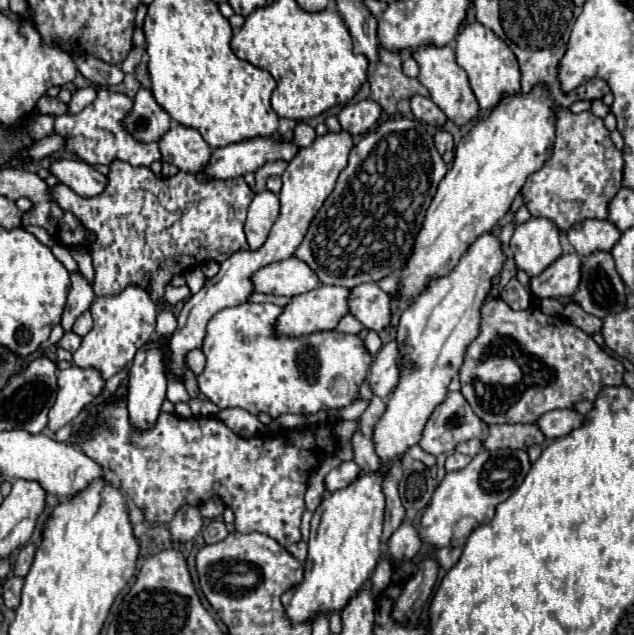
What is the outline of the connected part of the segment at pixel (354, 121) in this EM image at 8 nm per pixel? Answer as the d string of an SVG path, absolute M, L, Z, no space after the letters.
M365 99L359 103L347 103L337 117L345 131L349 131L351 135L363 135L377 125L379 115L381 107L373 99Z

